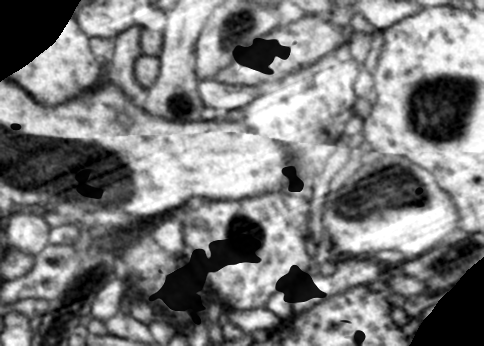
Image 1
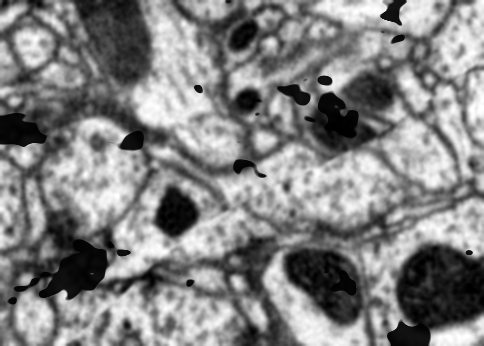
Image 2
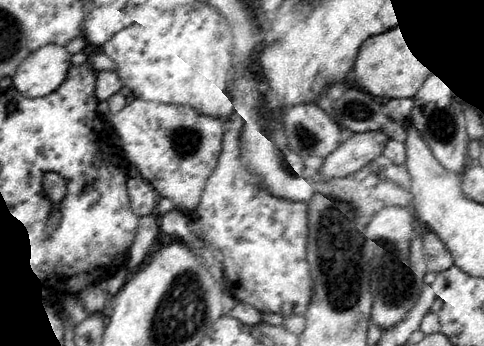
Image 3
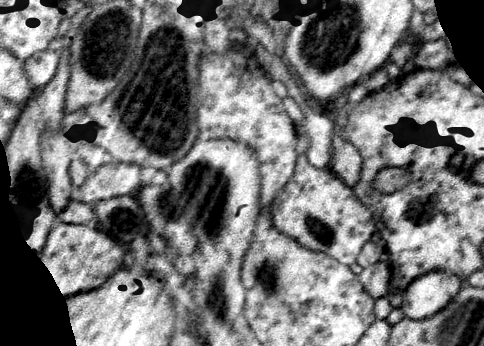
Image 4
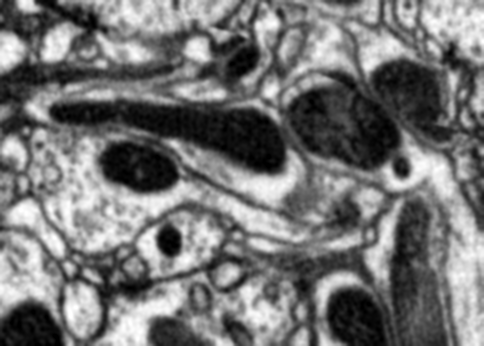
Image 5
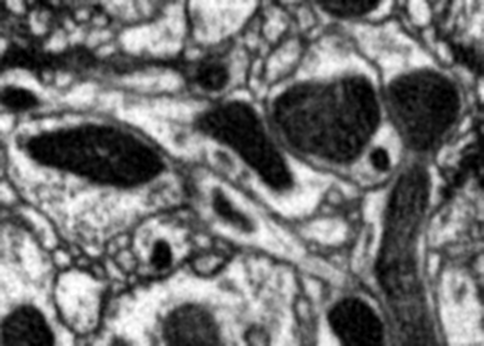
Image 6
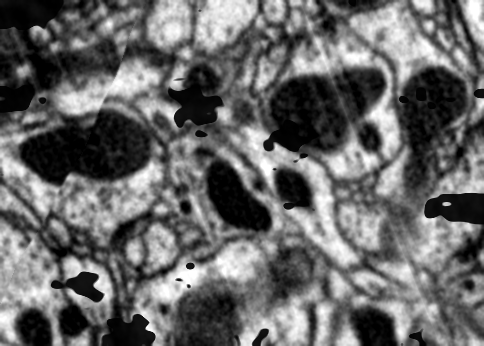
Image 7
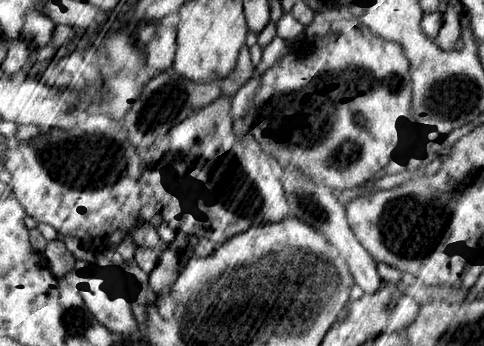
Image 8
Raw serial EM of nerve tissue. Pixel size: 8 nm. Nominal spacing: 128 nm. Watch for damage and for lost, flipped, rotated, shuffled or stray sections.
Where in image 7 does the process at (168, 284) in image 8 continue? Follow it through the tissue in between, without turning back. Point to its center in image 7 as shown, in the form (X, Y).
(163, 246)

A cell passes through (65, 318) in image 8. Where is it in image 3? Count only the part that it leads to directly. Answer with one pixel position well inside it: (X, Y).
(34, 9)

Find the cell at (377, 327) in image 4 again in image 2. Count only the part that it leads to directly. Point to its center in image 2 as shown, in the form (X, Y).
(38, 224)

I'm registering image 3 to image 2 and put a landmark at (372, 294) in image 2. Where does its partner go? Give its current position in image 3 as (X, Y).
(190, 344)

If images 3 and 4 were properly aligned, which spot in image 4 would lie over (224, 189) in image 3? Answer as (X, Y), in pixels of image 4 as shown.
(268, 165)

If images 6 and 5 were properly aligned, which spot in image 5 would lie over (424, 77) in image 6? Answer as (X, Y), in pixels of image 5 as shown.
(414, 72)

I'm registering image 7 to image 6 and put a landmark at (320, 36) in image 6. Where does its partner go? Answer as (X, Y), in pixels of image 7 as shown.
(324, 28)

